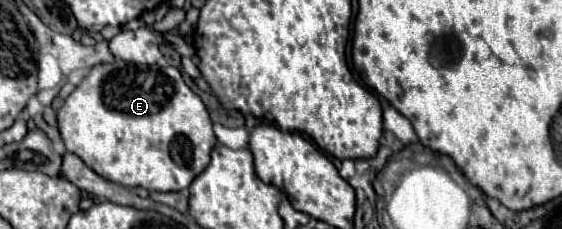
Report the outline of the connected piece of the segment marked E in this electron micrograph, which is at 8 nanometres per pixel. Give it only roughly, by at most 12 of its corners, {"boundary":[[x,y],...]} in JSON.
{"boundary":[[96,64],[56,120],[126,188],[176,192],[216,144],[174,66]]}

